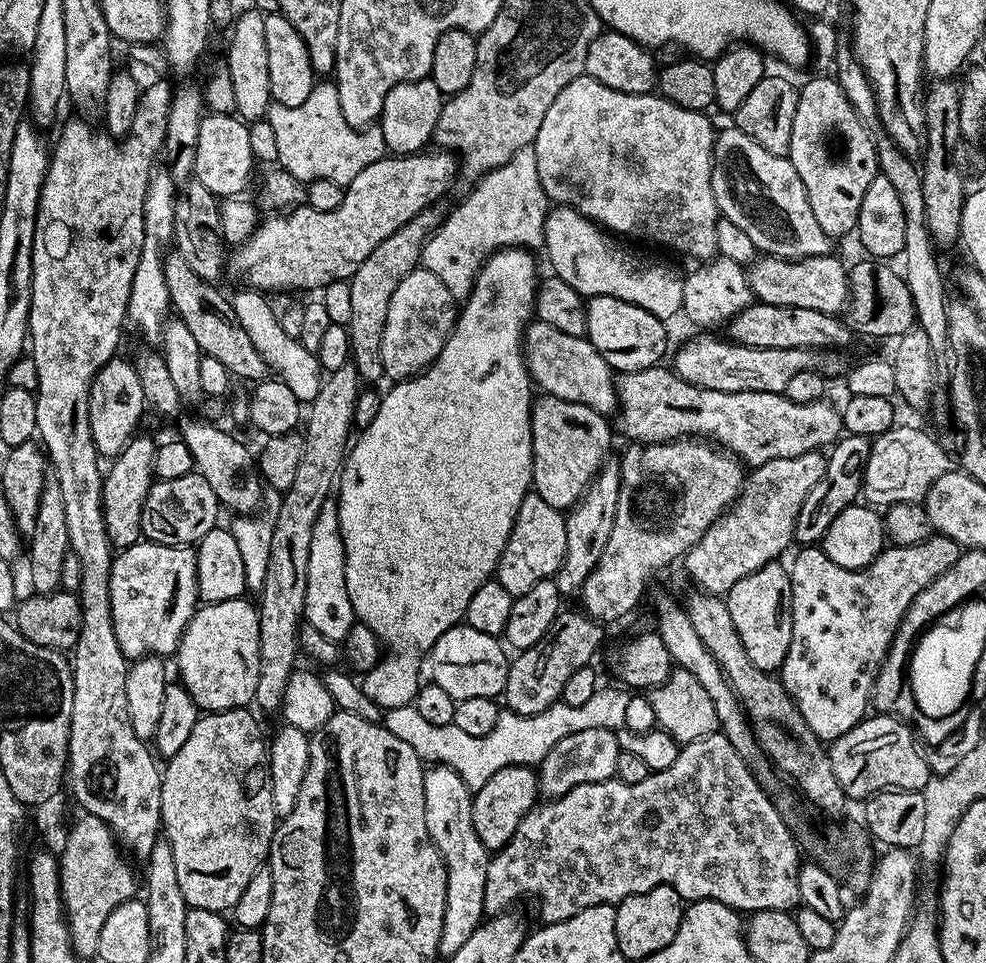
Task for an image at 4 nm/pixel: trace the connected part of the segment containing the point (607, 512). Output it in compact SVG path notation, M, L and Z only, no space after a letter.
M616 464L604 465L599 475L592 481L585 492L584 499L569 511L565 517L566 524L566 555L563 566L554 577L562 596L575 595L585 584L586 578L594 570L598 560L606 548L607 539L614 528L615 511L618 506L618 494L621 492L620 467Z

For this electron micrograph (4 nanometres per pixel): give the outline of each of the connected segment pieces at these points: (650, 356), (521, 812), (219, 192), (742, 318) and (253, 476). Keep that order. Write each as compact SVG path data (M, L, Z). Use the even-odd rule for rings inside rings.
M594 296L586 304L587 339L606 358L606 362L617 373L637 372L643 368L654 368L661 363L664 351L668 348L668 332L665 321L654 314L622 302L613 296Z
M506 766L498 770L498 774L490 777L490 782L482 786L472 797L472 821L478 838L482 838L482 846L488 848L489 853L498 852L510 838L514 838L514 830L518 830L518 822L526 818L528 812L537 807L536 796L540 791L540 777L535 767Z
M205 114L198 126L198 150L194 153L194 178L218 198L239 197L247 193L252 180L254 157L249 125L235 114Z
M753 302L726 325L727 339L734 344L754 346L762 350L794 350L814 348L817 350L840 350L854 341L853 332L839 315L831 316L822 310L806 310L806 306L774 306Z
M184 420L180 424L179 439L190 446L192 467L206 478L206 483L214 490L218 502L232 514L252 514L262 504L262 481L254 452L240 440L235 440L228 432L219 432L204 420Z

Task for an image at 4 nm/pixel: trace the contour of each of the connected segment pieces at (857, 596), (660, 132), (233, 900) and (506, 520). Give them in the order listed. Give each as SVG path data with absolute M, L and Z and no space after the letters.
M933 534L927 540L914 546L885 547L873 564L858 570L846 570L838 562L826 558L823 547L804 546L790 563L792 577L792 633L790 650L782 662L778 679L798 706L806 726L822 742L837 740L846 730L860 723L869 715L872 704L872 690L876 687L880 668L896 637L898 626L914 598L930 582L934 582L954 562L958 562L962 551L961 544L939 534Z
M587 74L580 76L562 89L558 98L554 98L550 110L546 110L546 118L542 118L538 138L532 145L534 154L538 158L538 178L542 182L542 190L548 195L553 205L573 208L581 212L587 220L592 220L617 237L633 236L636 240L649 240L652 244L661 244L662 247L669 248L672 252L681 252L682 255L696 260L692 262L707 262L717 255L718 222L721 214L719 208L716 207L712 185L712 155L716 145L717 129L712 128L711 122L706 117L704 112L686 110L659 94L646 96L626 94L618 90L610 90L610 86L602 86L602 82L592 79Z
M231 708L225 712L210 712L201 715L200 721L190 730L190 738L178 750L178 754L167 757L163 765L160 778L160 823L163 835L170 842L174 850L174 871L178 873L178 886L182 886L182 894L186 898L189 908L214 910L227 913L238 902L242 890L246 890L246 882L250 882L250 874L262 867L262 862L267 861L268 851L272 845L272 835L276 833L278 817L274 810L272 791L270 790L270 774L268 773L268 744L266 736L260 733L260 724L251 716L248 708Z
M501 248L499 252L493 254L485 260L483 266L476 279L472 281L472 289L468 295L468 299L463 301L462 307L459 309L456 322L452 326L452 333L446 338L446 342L442 346L442 350L438 354L438 358L434 358L434 362L424 371L419 372L417 376L412 376L408 380L402 380L391 385L389 392L385 391L381 398L381 406L378 414L374 417L374 422L370 426L366 426L355 437L354 443L349 447L346 453L344 467L340 469L338 477L338 495L334 500L336 509L336 517L338 518L338 526L342 534L342 546L346 554L346 594L350 598L350 606L354 610L357 621L359 623L370 626L370 630L374 630L374 634L379 638L381 645L386 651L381 655L380 661L374 665L369 672L363 673L362 687L366 698L373 700L382 710L389 708L407 708L416 699L416 692L422 685L420 678L420 663L425 663L426 657L431 653L434 642L438 642L438 638L442 638L442 634L446 634L446 630L456 627L457 624L464 620L466 614L466 606L470 606L470 598L474 598L474 594L478 590L478 586L482 586L487 580L493 579L496 564L500 560L502 550L506 546L506 542L510 538L510 530L514 526L514 518L518 514L518 510L522 506L522 502L530 494L532 488L532 406L534 403L534 385L531 376L528 374L528 362L524 358L524 341L526 339L526 329L533 319L534 309L536 307L536 286L538 283L538 275L536 276L536 260L531 251L526 248Z

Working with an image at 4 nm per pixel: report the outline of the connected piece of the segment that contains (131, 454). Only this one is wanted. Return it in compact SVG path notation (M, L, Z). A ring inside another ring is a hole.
M137 434L128 441L119 456L111 461L112 469L103 473L104 489L102 502L104 503L104 521L106 534L113 549L123 550L141 543L142 506L148 497L148 491L153 482L152 463L156 453L157 441L148 436Z

